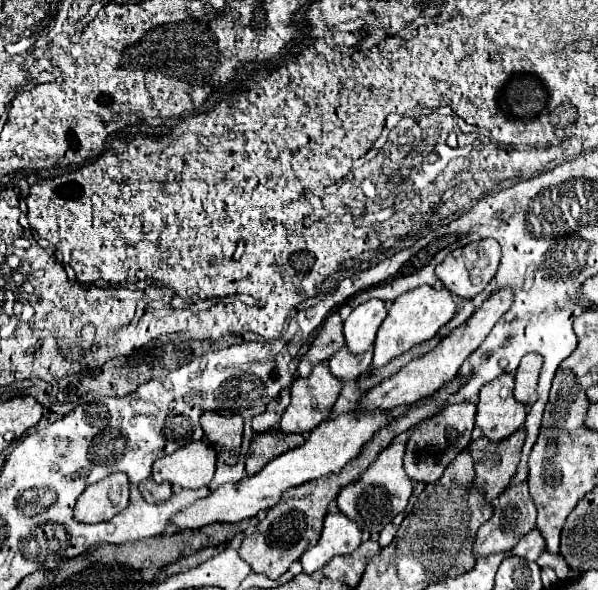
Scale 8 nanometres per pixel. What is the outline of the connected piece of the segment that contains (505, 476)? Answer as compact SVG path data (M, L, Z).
M518 429L514 435L498 443L490 443L486 437L480 437L470 443L468 453L474 459L476 471L472 487L484 493L486 503L498 499L498 495L510 485L510 479L520 459L524 437L524 431Z

